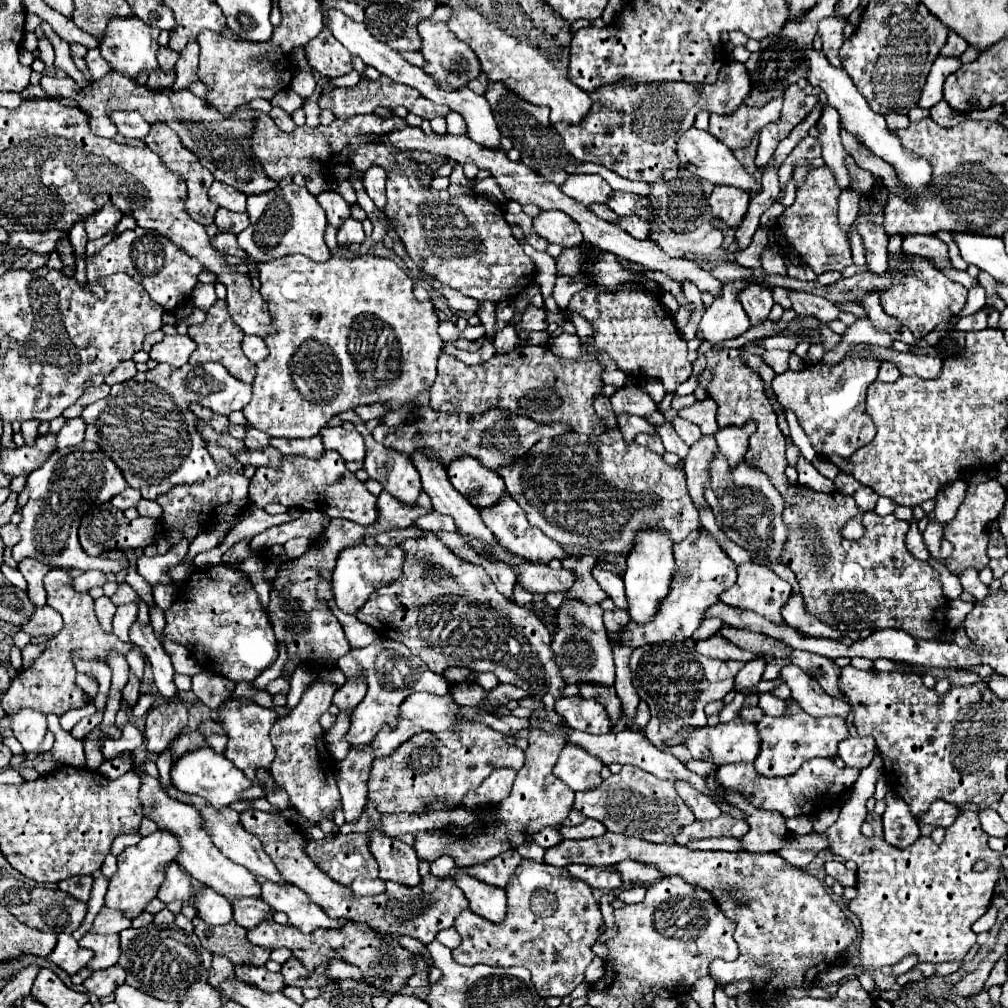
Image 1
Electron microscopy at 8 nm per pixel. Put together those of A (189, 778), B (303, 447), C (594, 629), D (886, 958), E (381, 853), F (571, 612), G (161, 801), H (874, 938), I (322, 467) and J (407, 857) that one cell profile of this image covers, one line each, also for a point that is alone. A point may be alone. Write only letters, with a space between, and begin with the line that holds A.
A
B
C F
D H
E J
G
I

